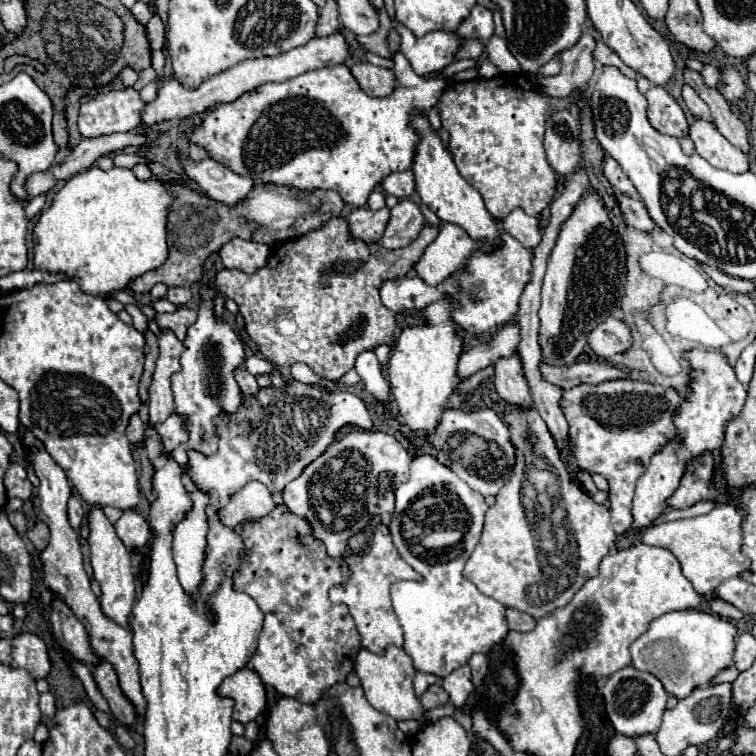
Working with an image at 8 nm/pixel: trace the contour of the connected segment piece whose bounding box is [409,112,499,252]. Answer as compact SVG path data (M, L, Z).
M413 112L409 118L409 126L413 132L419 136L419 142L415 146L415 156L413 156L413 174L415 174L415 188L425 206L429 206L443 222L453 222L461 226L473 240L479 242L483 250L493 250L499 244L499 234L497 234L497 222L491 218L487 212L481 194L459 174L451 152L443 146L439 134L431 128L429 120L421 112Z

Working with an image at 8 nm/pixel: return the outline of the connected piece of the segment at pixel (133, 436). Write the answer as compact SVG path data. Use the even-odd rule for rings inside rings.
M133 414L131 420L129 420L129 426L127 426L127 438L131 444L137 444L139 440L143 440L143 432L145 432L145 426L139 418L139 414Z

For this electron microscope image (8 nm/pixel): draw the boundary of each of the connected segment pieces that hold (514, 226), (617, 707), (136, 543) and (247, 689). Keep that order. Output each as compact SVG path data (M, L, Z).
M513 210L505 220L503 220L503 228L519 238L519 242L527 248L533 250L535 246L539 246L541 238L543 238L543 228L539 226L539 220L533 216L527 216L523 210Z
M633 666L621 668L607 678L607 684L603 688L603 698L605 698L607 718L613 724L615 732L637 738L639 734L655 734L659 730L661 716L665 712L667 692L653 674L639 672Z
M125 510L121 514L121 518L115 522L115 530L127 548L141 548L147 544L149 536L151 536L149 524L135 510Z
M243 668L237 674L229 676L221 684L219 694L235 700L233 720L237 720L241 724L255 720L257 714L263 712L267 706L265 684L259 678L259 674L255 670L249 670L249 668Z

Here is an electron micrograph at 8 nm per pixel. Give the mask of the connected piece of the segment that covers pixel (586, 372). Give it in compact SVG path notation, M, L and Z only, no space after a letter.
M575 362L571 366L543 364L541 374L559 388L573 388L583 382L599 384L615 378L631 378L631 372L607 362Z

